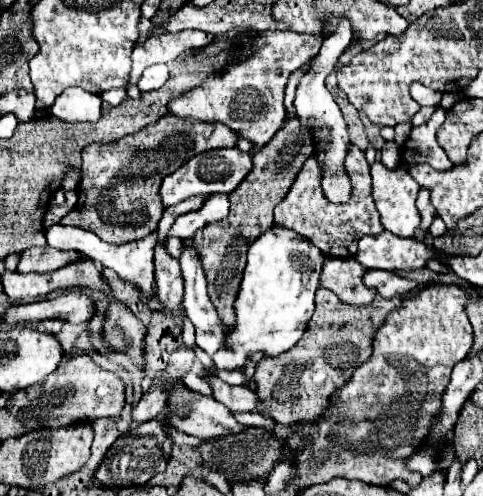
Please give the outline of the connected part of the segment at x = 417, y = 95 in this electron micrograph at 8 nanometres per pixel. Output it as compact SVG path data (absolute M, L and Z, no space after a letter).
M413 82L409 90L412 98L422 107L439 105L442 98L442 93L425 87L419 82Z

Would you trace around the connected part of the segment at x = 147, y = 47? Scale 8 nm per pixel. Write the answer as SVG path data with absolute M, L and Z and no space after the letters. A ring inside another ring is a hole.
M178 31L178 33L162 33L152 35L146 43L140 43L136 51L136 65L132 63L130 83L136 85L142 71L152 63L168 63L174 61L180 53L188 49L202 47L202 31Z

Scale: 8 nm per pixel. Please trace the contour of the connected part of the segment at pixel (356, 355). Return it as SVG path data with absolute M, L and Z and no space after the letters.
M320 287L316 291L314 319L310 319L310 325L298 345L274 359L264 357L264 361L258 361L254 373L256 393L260 397L258 411L270 415L282 427L300 421L316 421L328 407L330 395L340 389L356 371L356 367L360 367L362 361L372 355L370 341L374 333L386 315L398 309L400 303L402 297L384 299L378 295L370 305L354 307L342 303L334 293Z

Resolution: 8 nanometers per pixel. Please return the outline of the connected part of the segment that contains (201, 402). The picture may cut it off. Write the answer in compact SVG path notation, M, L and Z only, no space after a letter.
M176 385L172 389L168 407L172 407L172 405L188 405L190 407L190 413L186 419L172 417L170 423L178 431L194 435L200 441L218 439L224 435L238 435L238 433L246 431L246 427L240 425L222 403L218 403L216 399L204 397L196 391L190 393L190 389L186 389L186 385Z

